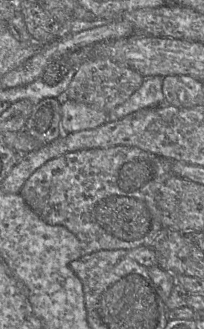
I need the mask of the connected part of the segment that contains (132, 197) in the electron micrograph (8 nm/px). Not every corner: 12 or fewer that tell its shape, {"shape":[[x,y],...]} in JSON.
{"shape":[[122,145],[69,152],[19,193],[84,255],[163,228],[174,160]]}

